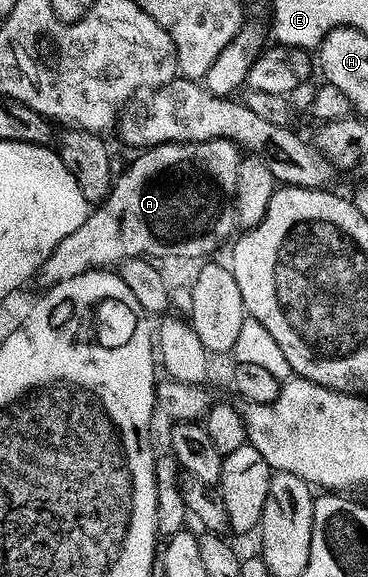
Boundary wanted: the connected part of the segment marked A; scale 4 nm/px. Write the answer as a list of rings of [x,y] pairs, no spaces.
[[[213,139],[212,141],[196,141],[195,143],[161,143],[155,147],[147,147],[134,159],[134,164],[123,173],[122,176],[113,180],[110,196],[106,199],[105,203],[101,204],[97,209],[91,210],[87,214],[84,225],[80,225],[80,229],[76,229],[76,233],[72,233],[60,241],[60,245],[56,247],[48,257],[48,261],[44,261],[44,265],[38,270],[36,279],[37,282],[43,283],[43,288],[49,289],[55,287],[57,283],[68,281],[77,275],[83,275],[89,271],[101,271],[103,269],[113,268],[115,265],[121,265],[127,259],[141,259],[149,257],[154,261],[161,261],[166,257],[185,256],[185,257],[198,257],[205,260],[226,238],[229,240],[236,231],[236,216],[234,213],[234,198],[236,197],[236,179],[238,173],[238,166],[243,156],[240,154],[240,148],[235,143],[230,142],[228,139]]]

